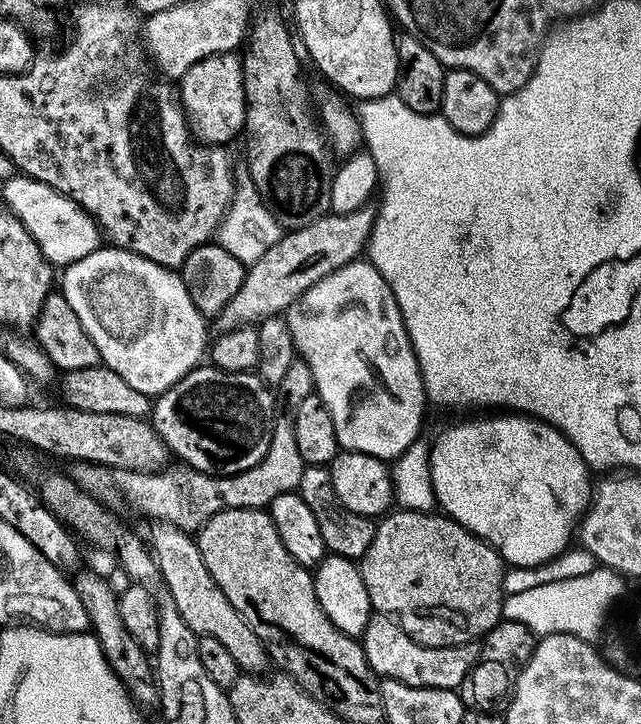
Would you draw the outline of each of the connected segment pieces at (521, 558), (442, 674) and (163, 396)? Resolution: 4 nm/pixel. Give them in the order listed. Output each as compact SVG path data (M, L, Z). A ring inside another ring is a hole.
M480 414L477 420L460 420L457 424L452 424L444 433L440 436L440 441L437 442L436 446L433 445L431 454L430 454L430 471L432 474L432 491L436 494L436 499L438 501L439 507L443 509L447 515L451 516L453 520L456 520L458 523L463 524L464 527L468 528L475 536L480 537L480 539L485 540L487 544L491 544L493 548L496 549L500 554L501 560L507 562L512 566L538 566L539 564L550 563L556 557L560 557L564 552L567 552L570 548L570 545L573 543L572 535L574 537L578 532L578 525L581 523L582 517L588 512L590 505L593 502L594 497L594 481L592 482L593 473L590 471L588 464L582 458L582 454L578 451L575 445L572 444L571 440L560 431L559 428L554 424L548 424L545 420L535 419L527 414Z
M388 614L375 615L368 621L362 643L364 653L368 656L368 665L376 671L377 677L401 680L412 686L459 689L471 677L478 659L475 643L453 644L450 648L432 648L429 644L420 644Z
M197 366L172 388L160 393L150 408L150 423L172 453L199 472L231 474L258 462L270 450L276 429L278 396L259 371L227 372L215 366Z

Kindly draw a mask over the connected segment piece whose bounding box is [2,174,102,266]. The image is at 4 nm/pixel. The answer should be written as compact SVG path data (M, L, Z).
M13 174L3 181L2 188L4 188L3 203L24 223L49 264L67 266L86 258L86 254L101 247L100 225L92 219L89 212L84 211L70 197L63 196L49 184L44 184L33 176Z

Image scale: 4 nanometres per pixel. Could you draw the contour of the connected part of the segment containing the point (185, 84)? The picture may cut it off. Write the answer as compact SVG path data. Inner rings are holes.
M221 54L211 56L194 66L178 81L180 96L184 99L184 112L188 115L188 124L192 132L200 140L212 144L208 146L228 146L236 135L243 133L246 128L246 97L244 95L244 65L241 57L236 54Z

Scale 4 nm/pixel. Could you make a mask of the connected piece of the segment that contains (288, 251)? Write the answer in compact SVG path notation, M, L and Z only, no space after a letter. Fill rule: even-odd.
M361 206L353 212L336 212L304 228L285 231L280 240L247 269L238 294L234 294L234 298L230 298L228 305L220 311L220 328L256 326L271 316L287 313L303 292L331 272L351 264L367 249L375 222L376 212L368 206Z

